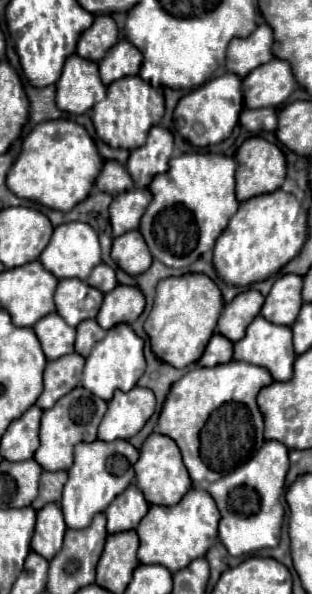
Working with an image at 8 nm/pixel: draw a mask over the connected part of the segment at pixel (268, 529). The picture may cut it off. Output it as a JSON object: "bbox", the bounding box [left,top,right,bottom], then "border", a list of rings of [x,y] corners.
{"bbox":[206,441,288,557],"border":[[[266,441],[258,455],[254,455],[254,459],[206,487],[206,491],[216,501],[222,517],[218,533],[220,541],[232,557],[252,555],[260,549],[276,547],[280,543],[280,529],[284,519],[280,495],[284,491],[288,469],[288,447],[278,441]]]}

